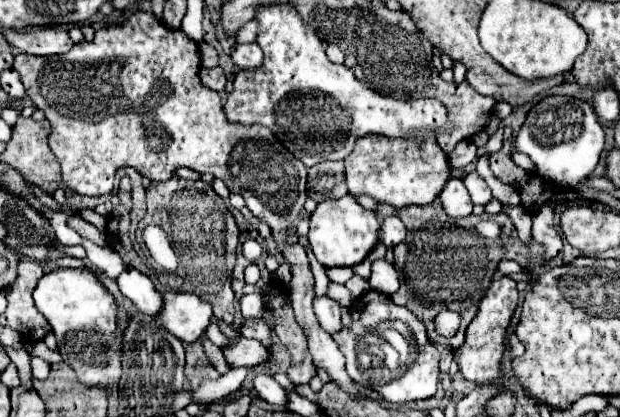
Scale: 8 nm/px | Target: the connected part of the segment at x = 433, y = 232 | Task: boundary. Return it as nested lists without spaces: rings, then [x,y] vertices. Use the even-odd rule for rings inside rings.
[[[433,200],[427,206],[411,206],[399,210],[399,218],[407,224],[407,240],[409,246],[405,266],[399,270],[399,290],[391,294],[391,300],[395,304],[407,306],[423,324],[427,330],[427,336],[431,343],[436,343],[445,348],[461,346],[465,340],[465,328],[473,320],[479,300],[487,292],[491,284],[491,274],[497,270],[497,264],[501,258],[515,260],[523,266],[523,272],[531,272],[531,266],[527,264],[527,246],[521,244],[517,238],[509,252],[503,252],[501,242],[507,240],[505,226],[501,226],[499,240],[489,240],[477,234],[475,224],[479,222],[479,216],[467,216],[467,218],[451,218],[445,214],[439,200]],[[441,310],[459,310],[463,314],[461,326],[457,334],[451,338],[441,338],[435,334],[433,318]]]

